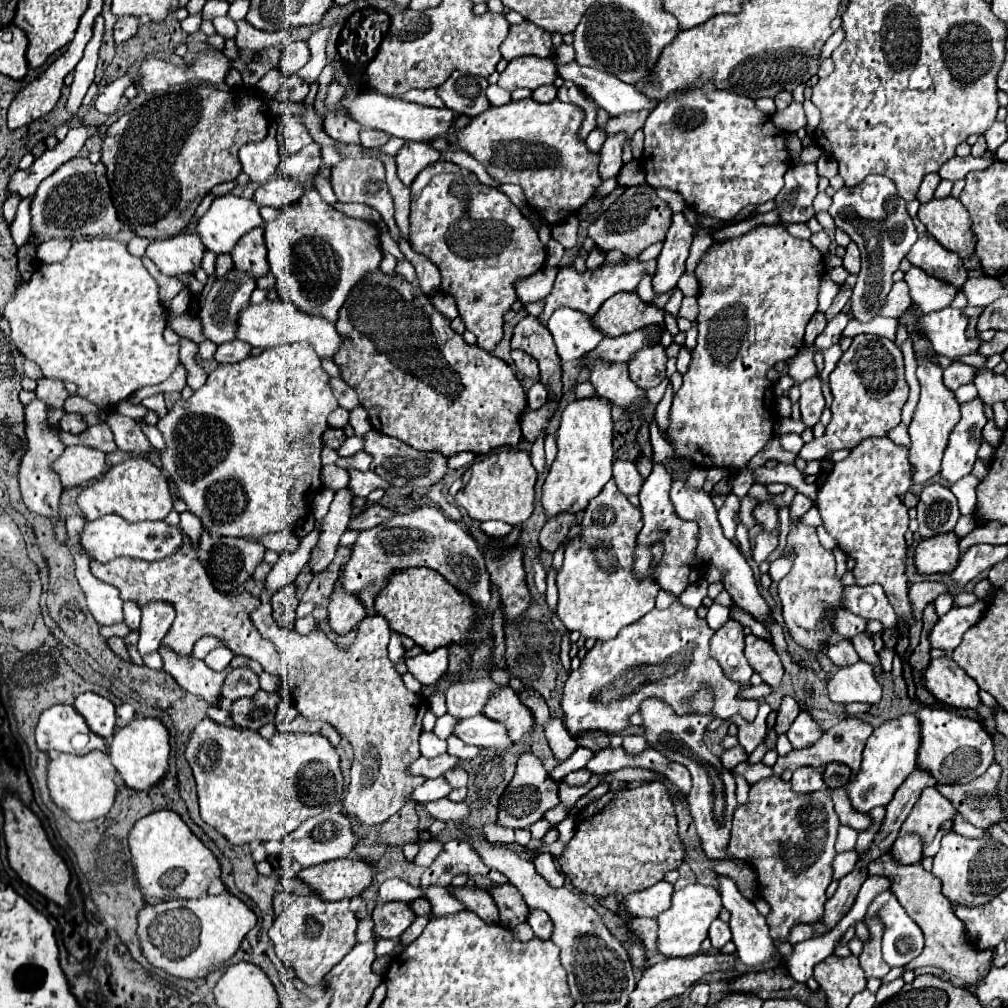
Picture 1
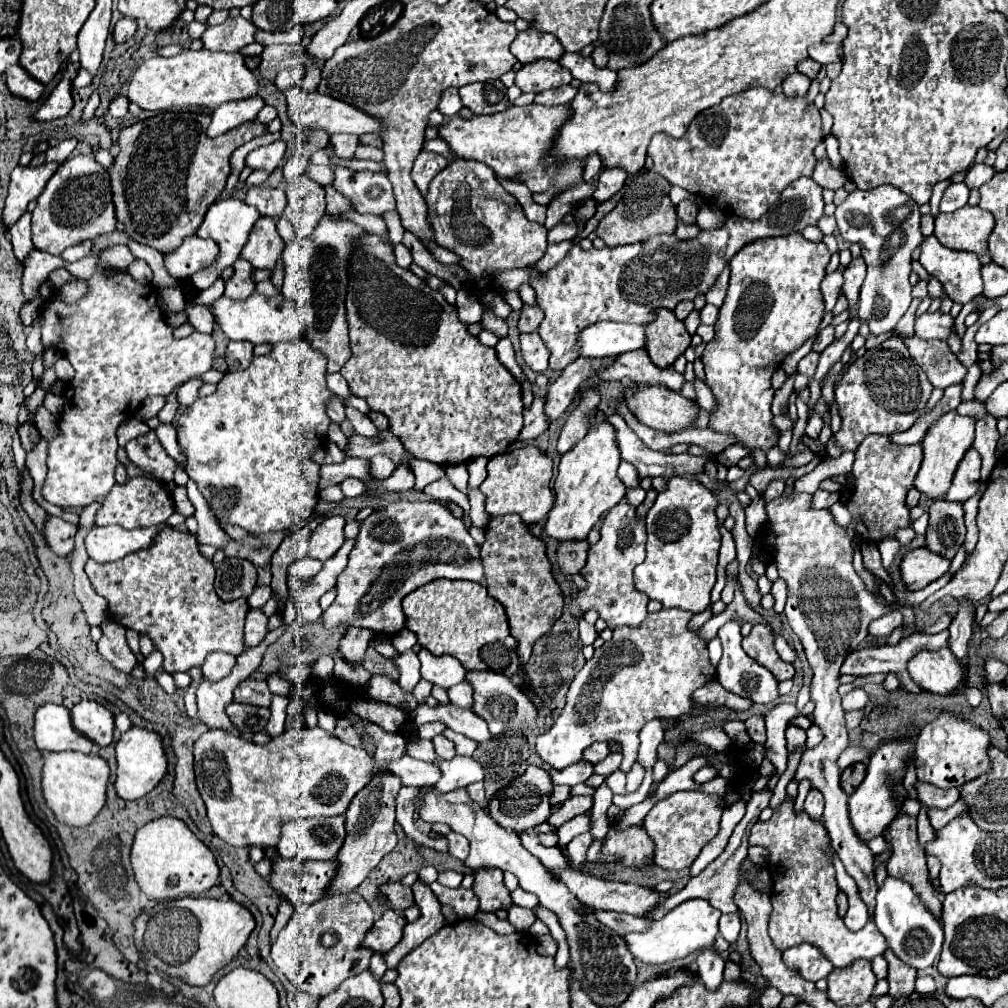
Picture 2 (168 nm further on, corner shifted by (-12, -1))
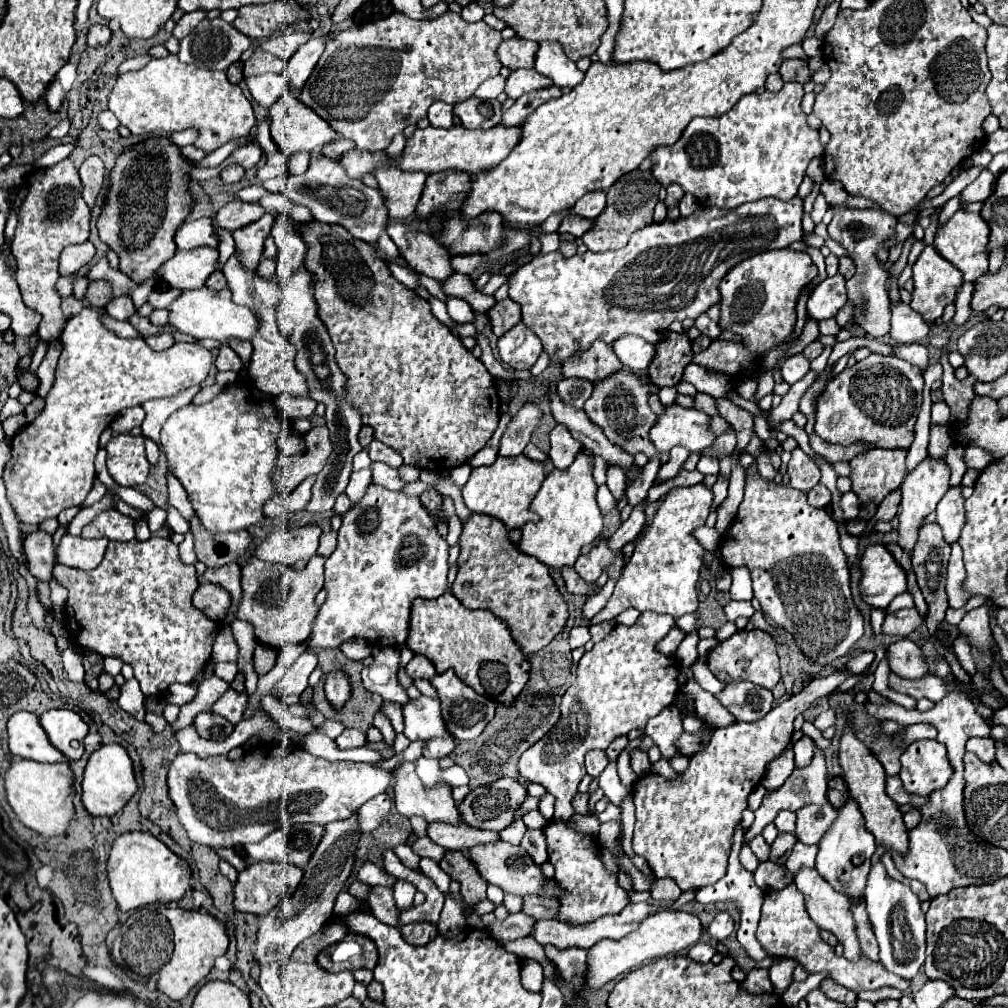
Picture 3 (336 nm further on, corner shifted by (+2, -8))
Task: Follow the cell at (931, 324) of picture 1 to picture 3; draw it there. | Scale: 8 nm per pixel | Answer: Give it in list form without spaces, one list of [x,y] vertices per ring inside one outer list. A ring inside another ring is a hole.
[[[890,300],[890,312],[892,312],[890,338],[894,342],[912,344],[912,342],[918,342],[928,336],[928,332],[930,332],[928,324],[908,304],[902,304],[902,302],[896,304]]]

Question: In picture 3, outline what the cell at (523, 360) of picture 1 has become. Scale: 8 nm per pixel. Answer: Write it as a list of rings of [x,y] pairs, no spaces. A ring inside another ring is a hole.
[[[518,322],[514,328],[510,328],[504,336],[498,338],[500,360],[512,366],[514,370],[532,368],[540,352],[542,352],[542,342],[524,322]]]

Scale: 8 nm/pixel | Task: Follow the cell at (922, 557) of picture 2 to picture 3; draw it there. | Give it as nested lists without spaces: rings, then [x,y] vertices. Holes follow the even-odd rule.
[[[868,544],[864,548],[862,558],[860,558],[860,570],[862,570],[860,594],[862,594],[862,600],[872,608],[882,608],[884,610],[892,602],[892,598],[906,592],[906,574],[898,566],[894,556],[882,544]]]

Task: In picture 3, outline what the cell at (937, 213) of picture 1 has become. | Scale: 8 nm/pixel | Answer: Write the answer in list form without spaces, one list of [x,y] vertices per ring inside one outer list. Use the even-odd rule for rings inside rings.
[[[958,210],[944,226],[938,228],[934,246],[948,262],[952,262],[962,272],[962,278],[966,282],[974,282],[978,276],[988,272],[988,238],[990,226],[980,214]]]

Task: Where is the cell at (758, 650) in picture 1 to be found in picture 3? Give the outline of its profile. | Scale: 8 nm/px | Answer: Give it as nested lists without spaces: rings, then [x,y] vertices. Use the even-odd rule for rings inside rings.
[[[742,630],[730,636],[728,640],[720,642],[714,650],[710,650],[706,664],[710,672],[724,684],[730,682],[754,682],[762,688],[772,690],[780,680],[780,668],[778,668],[778,654],[776,654],[776,642],[768,632],[762,630]]]

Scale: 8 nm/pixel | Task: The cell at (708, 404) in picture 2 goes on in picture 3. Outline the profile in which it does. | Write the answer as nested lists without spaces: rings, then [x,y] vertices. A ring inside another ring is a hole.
[[[720,415],[710,417],[710,429],[716,436],[726,433],[728,429],[735,433],[733,427]]]

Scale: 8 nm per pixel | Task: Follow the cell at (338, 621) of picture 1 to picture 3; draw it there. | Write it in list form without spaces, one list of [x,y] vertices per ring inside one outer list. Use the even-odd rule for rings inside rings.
[[[338,670],[338,672],[330,672],[328,678],[326,678],[326,700],[330,702],[330,706],[334,710],[340,710],[348,698],[350,698],[350,682],[348,682],[348,676]]]

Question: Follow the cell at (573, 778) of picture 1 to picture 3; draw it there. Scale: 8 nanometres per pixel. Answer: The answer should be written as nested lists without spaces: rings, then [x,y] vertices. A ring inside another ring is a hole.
[[[577,792],[577,794],[574,796],[572,800],[572,805],[575,809],[575,812],[581,815],[585,815],[589,811],[589,801],[590,794],[587,793],[580,793]]]

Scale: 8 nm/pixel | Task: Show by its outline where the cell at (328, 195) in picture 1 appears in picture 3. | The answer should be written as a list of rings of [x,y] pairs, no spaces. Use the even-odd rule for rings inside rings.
[[[298,152],[290,158],[290,174],[302,174],[306,172],[308,168],[308,160],[310,160],[310,154],[308,152]]]

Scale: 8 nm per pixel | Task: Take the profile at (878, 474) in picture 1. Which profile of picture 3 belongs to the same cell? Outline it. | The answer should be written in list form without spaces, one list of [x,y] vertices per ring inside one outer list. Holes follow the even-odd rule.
[[[870,450],[850,460],[852,490],[860,502],[874,500],[880,504],[886,494],[900,488],[906,476],[906,452],[898,450]]]

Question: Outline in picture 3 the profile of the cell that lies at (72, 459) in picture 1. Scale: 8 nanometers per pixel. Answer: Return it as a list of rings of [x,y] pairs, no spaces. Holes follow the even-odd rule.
[[[84,308],[80,314],[68,318],[60,336],[64,348],[56,366],[54,386],[46,396],[46,406],[10,442],[12,456],[4,466],[2,482],[6,484],[6,498],[22,524],[40,524],[46,518],[58,516],[64,508],[82,506],[96,476],[94,456],[98,452],[98,438],[120,410],[198,386],[212,368],[212,354],[208,348],[182,342],[168,350],[154,352],[148,348],[144,338],[118,338],[106,330],[98,318],[98,312],[92,308]]]

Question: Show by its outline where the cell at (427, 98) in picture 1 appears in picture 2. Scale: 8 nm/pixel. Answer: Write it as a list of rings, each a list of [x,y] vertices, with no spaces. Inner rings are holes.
[[[450,87],[450,89],[442,91],[440,103],[438,103],[438,111],[444,113],[446,117],[454,117],[454,115],[458,115],[460,109],[462,109],[462,101],[458,97],[458,89]]]

